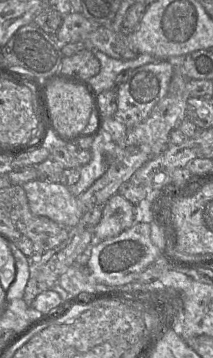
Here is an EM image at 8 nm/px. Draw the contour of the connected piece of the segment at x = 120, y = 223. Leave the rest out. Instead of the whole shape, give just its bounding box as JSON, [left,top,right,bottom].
[94,193,134,242]

